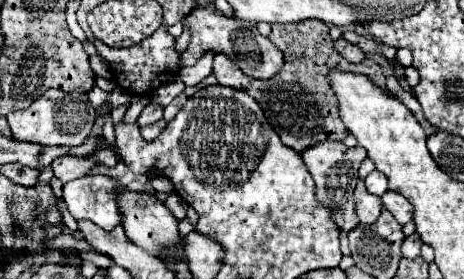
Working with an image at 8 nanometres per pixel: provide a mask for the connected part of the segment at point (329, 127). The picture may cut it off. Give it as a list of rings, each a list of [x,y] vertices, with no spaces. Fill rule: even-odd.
[[[304,20],[296,24],[272,24],[270,40],[284,54],[284,66],[278,72],[278,78],[268,78],[268,80],[246,78],[246,74],[238,70],[238,66],[230,62],[230,58],[226,58],[224,54],[214,56],[214,76],[218,78],[218,84],[222,86],[230,86],[236,90],[248,90],[246,94],[250,94],[262,106],[262,110],[270,110],[266,114],[268,122],[278,132],[280,140],[288,140],[284,144],[288,144],[296,152],[304,152],[306,148],[316,146],[318,142],[324,142],[324,140],[344,140],[348,134],[344,122],[338,116],[338,100],[326,80],[330,68],[340,70],[340,72],[364,74],[378,88],[386,90],[386,80],[384,80],[380,64],[374,62],[372,58],[364,58],[360,64],[350,64],[348,60],[344,60],[334,50],[334,42],[328,34],[328,26],[320,20]],[[272,104],[278,108],[272,108]],[[320,112],[326,112],[326,122],[322,122],[322,130],[318,132],[318,122],[314,120],[318,120],[316,116]]]

